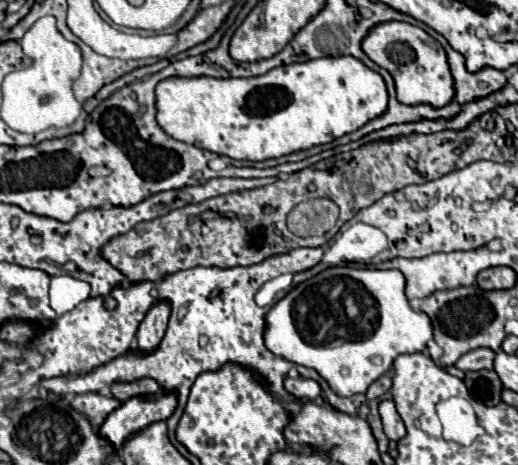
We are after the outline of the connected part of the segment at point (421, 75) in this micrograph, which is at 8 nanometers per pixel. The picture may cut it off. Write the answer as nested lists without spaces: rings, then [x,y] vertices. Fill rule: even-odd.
[[[406,22],[380,24],[372,28],[370,34],[364,38],[362,50],[370,56],[370,60],[374,60],[378,66],[386,68],[392,74],[396,82],[398,102],[408,106],[430,104],[434,108],[444,108],[452,102],[452,94],[456,94],[456,90],[446,52],[422,28]]]

